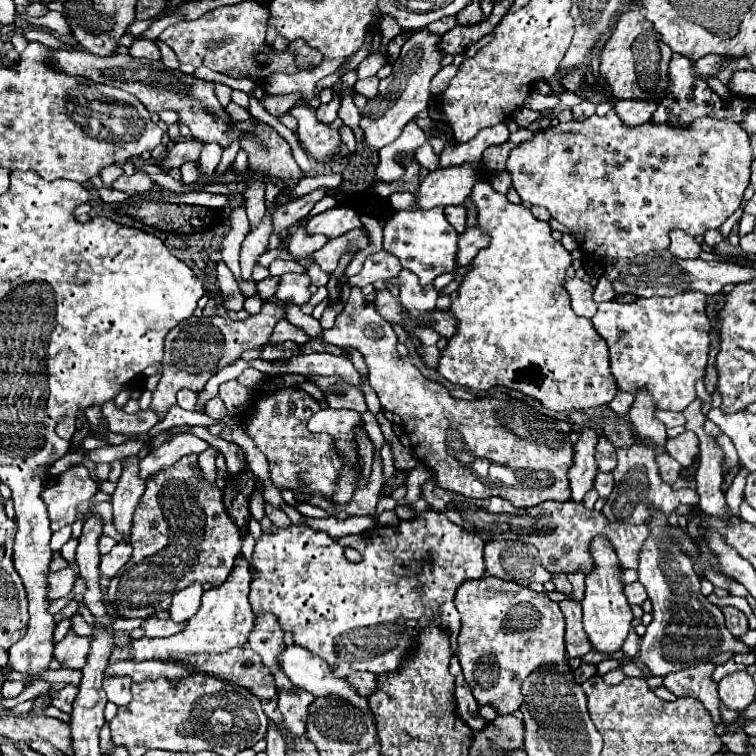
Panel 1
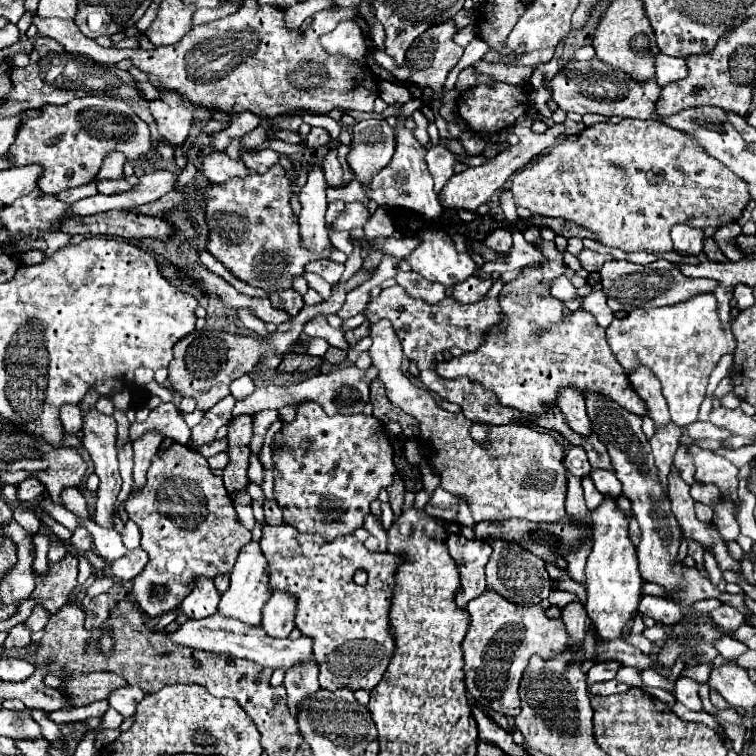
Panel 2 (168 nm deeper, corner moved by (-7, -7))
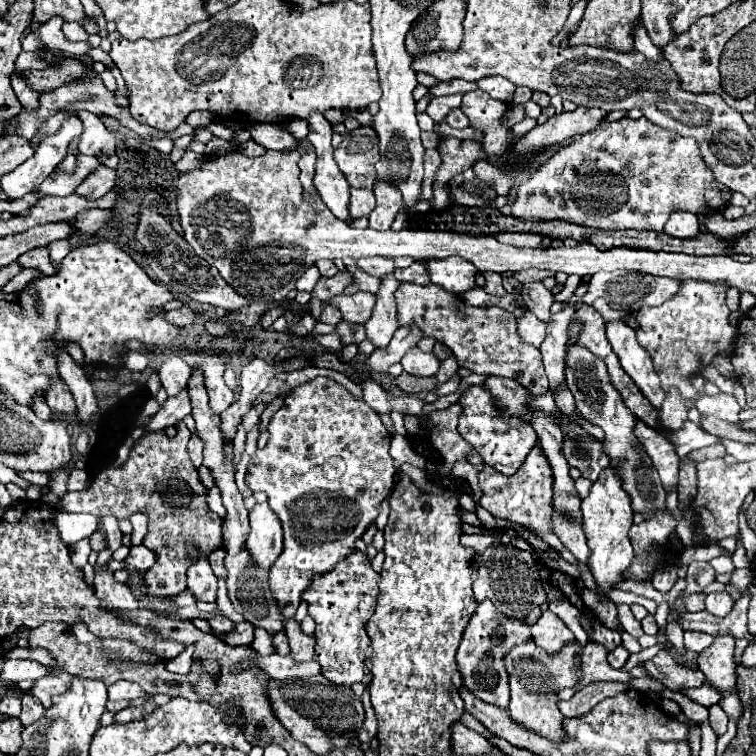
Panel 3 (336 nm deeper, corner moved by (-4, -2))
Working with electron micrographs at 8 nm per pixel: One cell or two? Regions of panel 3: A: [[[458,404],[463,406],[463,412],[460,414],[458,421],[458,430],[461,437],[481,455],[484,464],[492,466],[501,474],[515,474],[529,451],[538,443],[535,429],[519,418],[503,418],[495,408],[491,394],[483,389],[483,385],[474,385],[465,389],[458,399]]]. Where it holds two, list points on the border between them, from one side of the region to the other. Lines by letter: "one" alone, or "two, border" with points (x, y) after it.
A: one

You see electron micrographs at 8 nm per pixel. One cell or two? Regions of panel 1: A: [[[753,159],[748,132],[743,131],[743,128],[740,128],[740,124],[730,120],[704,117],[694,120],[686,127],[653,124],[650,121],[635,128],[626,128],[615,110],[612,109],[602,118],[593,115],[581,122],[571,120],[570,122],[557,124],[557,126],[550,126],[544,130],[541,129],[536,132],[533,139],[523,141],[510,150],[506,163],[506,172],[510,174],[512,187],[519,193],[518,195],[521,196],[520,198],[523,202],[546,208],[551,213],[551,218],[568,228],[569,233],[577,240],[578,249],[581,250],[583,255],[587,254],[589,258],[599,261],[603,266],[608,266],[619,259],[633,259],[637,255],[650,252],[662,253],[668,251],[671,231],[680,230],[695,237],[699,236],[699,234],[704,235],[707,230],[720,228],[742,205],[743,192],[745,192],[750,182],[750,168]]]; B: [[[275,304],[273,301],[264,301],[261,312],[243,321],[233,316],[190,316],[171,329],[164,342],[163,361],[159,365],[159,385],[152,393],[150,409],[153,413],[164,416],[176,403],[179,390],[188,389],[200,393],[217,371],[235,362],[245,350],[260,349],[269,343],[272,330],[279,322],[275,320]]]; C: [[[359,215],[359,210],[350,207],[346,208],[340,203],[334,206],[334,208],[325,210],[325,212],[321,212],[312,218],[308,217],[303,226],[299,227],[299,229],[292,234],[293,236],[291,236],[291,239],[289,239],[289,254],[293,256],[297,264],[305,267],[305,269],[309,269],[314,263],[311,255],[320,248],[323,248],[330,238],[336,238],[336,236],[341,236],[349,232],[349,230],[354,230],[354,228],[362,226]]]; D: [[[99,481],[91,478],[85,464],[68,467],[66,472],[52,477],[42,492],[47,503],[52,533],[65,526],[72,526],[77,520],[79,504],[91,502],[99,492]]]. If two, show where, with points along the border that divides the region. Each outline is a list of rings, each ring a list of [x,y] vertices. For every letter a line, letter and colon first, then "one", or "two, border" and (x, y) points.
A: one
B: one
C: two, border (303, 226), (310, 234), (326, 235), (329, 238)
D: one

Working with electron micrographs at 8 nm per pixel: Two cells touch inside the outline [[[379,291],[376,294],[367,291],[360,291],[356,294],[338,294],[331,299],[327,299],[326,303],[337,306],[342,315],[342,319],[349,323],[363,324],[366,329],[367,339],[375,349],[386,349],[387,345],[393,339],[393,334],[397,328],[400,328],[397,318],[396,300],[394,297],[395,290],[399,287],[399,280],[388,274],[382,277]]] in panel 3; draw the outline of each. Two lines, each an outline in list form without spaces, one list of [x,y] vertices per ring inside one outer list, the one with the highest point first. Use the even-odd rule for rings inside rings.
[[[388,274],[382,277],[379,291],[376,293],[375,307],[371,319],[365,323],[367,339],[375,349],[386,349],[393,339],[393,334],[400,328],[397,318],[395,290],[399,287],[399,280]]]
[[[360,291],[356,294],[338,294],[326,303],[337,306],[342,315],[342,319],[349,323],[363,324],[371,319],[373,307],[375,307],[376,294],[367,291]]]

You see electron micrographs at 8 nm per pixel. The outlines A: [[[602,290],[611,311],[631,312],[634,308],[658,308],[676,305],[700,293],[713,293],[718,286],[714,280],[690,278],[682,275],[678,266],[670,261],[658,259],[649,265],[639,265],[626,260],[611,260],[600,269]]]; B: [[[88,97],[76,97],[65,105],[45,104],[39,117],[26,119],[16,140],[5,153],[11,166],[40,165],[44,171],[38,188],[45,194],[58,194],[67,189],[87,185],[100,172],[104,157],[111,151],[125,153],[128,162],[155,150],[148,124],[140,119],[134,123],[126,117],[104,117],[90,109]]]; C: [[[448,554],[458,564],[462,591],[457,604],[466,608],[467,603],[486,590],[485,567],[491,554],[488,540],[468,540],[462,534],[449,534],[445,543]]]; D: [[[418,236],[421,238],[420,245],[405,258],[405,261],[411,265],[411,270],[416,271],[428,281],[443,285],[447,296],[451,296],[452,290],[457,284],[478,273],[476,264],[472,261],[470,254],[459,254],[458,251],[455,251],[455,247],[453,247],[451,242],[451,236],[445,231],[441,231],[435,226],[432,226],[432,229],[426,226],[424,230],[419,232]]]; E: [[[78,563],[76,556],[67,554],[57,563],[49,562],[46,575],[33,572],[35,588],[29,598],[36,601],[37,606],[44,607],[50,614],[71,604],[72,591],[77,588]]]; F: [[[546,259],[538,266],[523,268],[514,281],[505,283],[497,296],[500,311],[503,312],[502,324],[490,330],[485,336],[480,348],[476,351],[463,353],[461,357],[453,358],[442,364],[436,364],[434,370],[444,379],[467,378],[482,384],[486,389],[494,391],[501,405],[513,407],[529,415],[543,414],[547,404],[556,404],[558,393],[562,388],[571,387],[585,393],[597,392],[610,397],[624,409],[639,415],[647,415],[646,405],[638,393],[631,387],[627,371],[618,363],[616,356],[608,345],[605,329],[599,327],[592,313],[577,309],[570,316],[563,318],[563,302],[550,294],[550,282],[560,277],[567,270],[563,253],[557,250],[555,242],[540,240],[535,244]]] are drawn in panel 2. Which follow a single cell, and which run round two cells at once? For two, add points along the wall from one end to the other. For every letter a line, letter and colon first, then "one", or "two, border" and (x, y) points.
A: one
B: one
C: one
D: one
E: one
F: one

